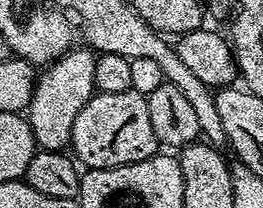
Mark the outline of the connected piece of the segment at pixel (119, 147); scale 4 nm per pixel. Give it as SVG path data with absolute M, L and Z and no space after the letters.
M133 90L92 95L73 121L69 147L74 158L87 169L120 167L133 161L145 161L156 154L157 140L153 121L149 121L147 96Z

